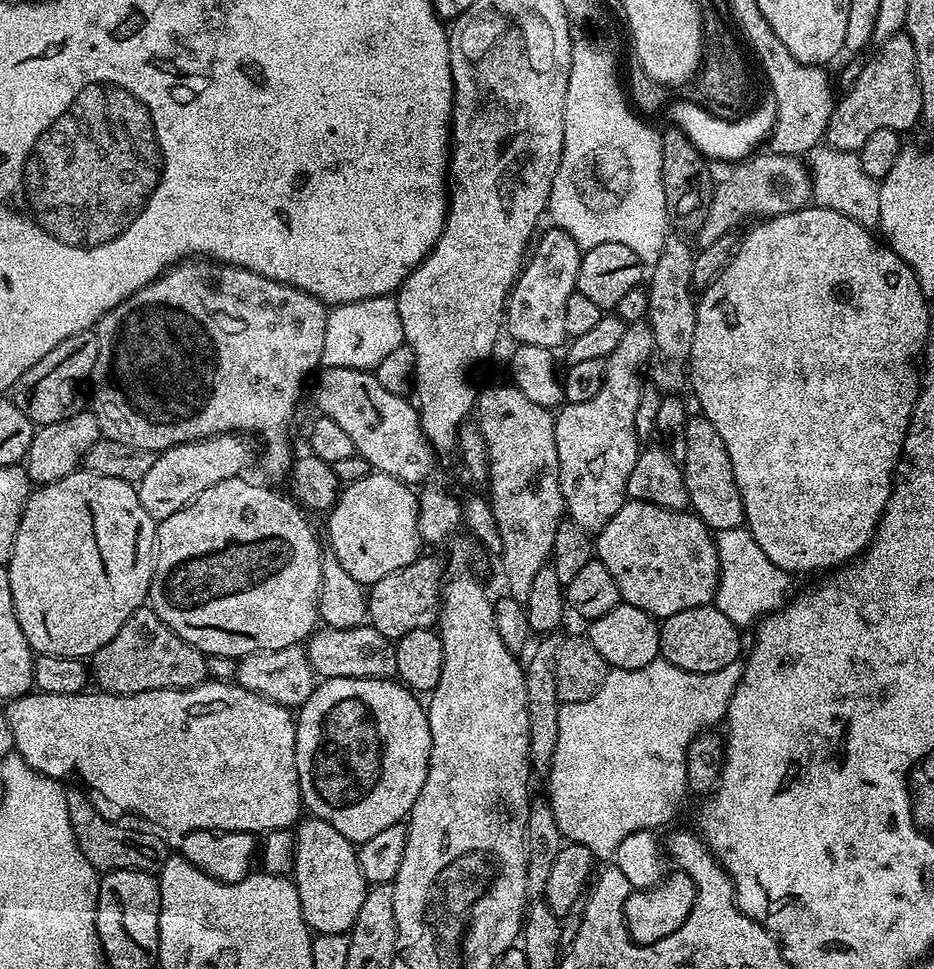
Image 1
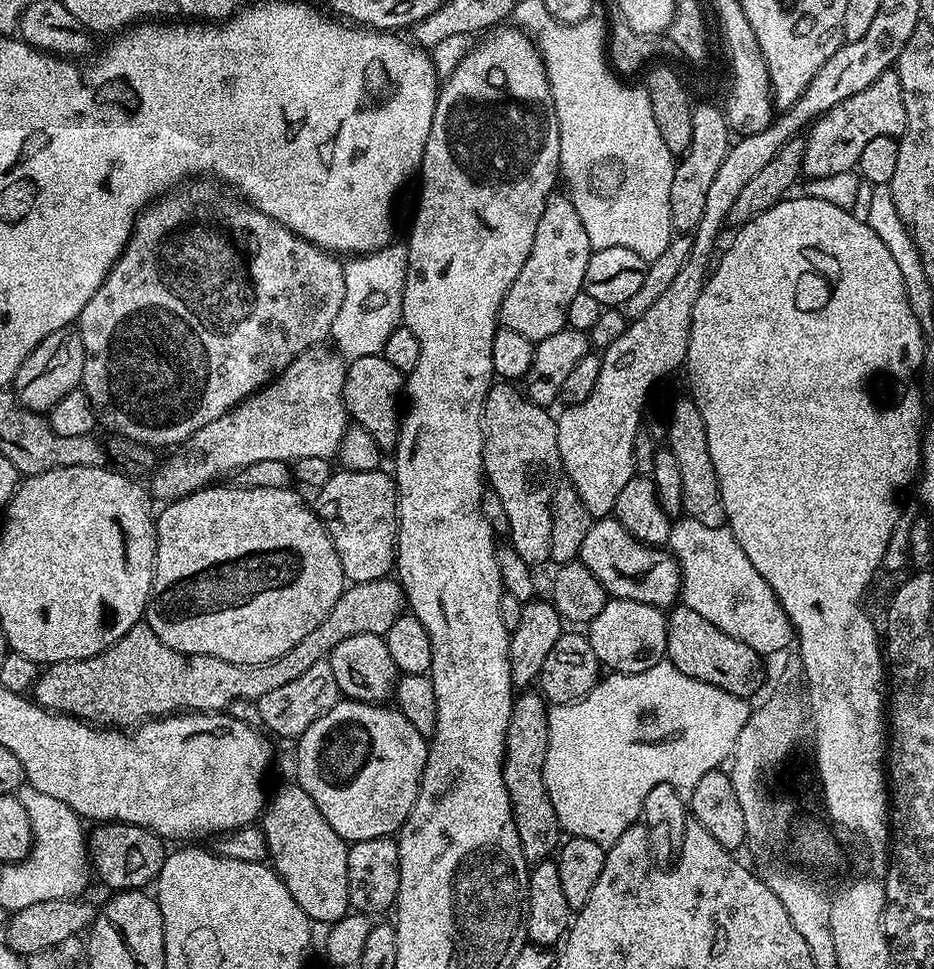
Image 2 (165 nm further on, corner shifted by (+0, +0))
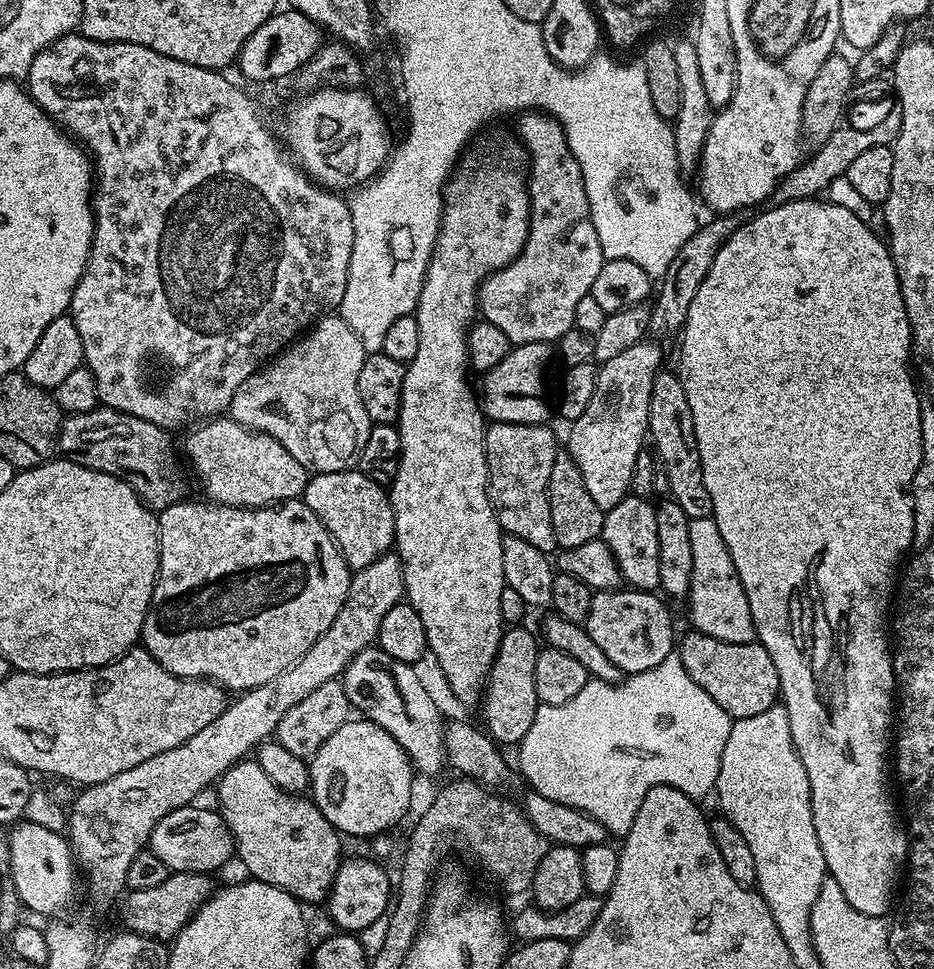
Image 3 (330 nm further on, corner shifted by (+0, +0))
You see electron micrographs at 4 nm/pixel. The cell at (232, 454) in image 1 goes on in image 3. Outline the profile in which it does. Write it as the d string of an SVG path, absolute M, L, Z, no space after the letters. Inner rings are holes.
M339 314L322 316L275 359L238 386L230 405L231 419L253 432L265 432L270 438L282 442L282 446L286 446L309 473L351 472L360 463L362 449L366 447L373 425L358 394L358 374L362 371L365 355L358 334L346 326Z

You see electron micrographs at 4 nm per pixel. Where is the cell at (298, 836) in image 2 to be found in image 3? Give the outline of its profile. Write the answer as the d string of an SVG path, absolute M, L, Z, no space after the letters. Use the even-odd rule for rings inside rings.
M245 758L240 760L232 768L227 768L218 781L218 789L220 788L220 804L218 803L218 811L224 820L230 826L232 836L236 839L236 856L238 860L244 863L244 868L249 877L253 880L261 880L270 886L278 886L282 890L286 890L290 895L296 897L297 900L305 905L316 904L327 901L328 892L332 889L332 883L336 877L336 871L340 869L342 863L342 855L340 856L340 840L342 841L341 833L336 831L329 820L324 817L322 810L318 810L318 806L313 804L311 799L305 798L300 794L291 792L283 792L278 786L274 786L274 782L270 782L270 778L266 778L266 774L262 771L262 766L258 766L255 758Z

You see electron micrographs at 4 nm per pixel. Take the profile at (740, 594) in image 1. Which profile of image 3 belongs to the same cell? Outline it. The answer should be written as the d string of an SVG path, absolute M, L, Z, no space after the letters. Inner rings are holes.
M711 516L690 520L690 550L694 554L694 570L690 574L690 586L686 603L691 627L710 638L718 638L731 644L750 644L756 640L754 618L750 614L750 602L746 602L746 590L734 570L734 558L718 534L718 526Z

